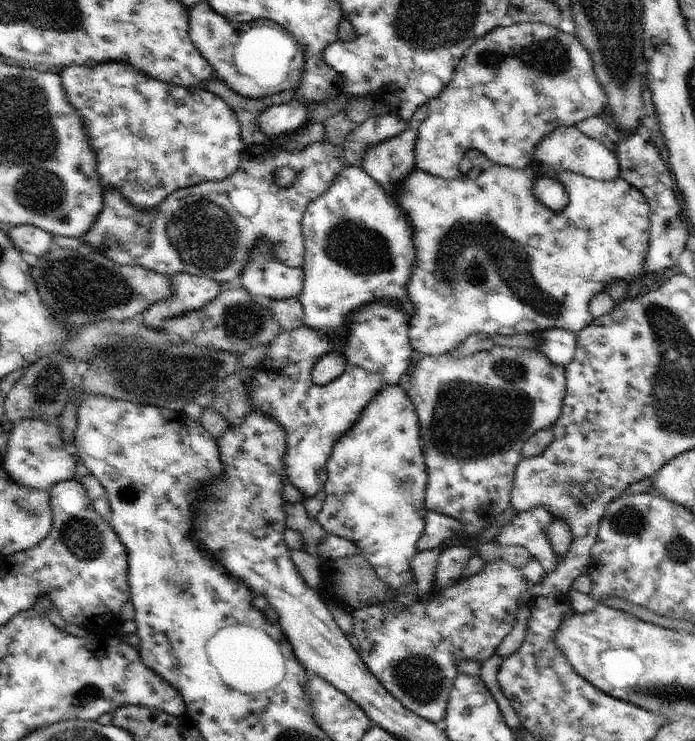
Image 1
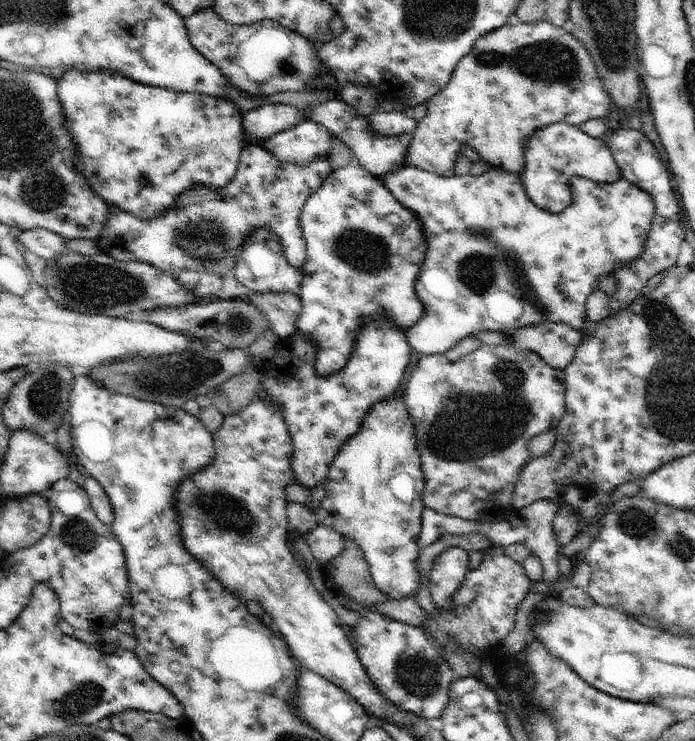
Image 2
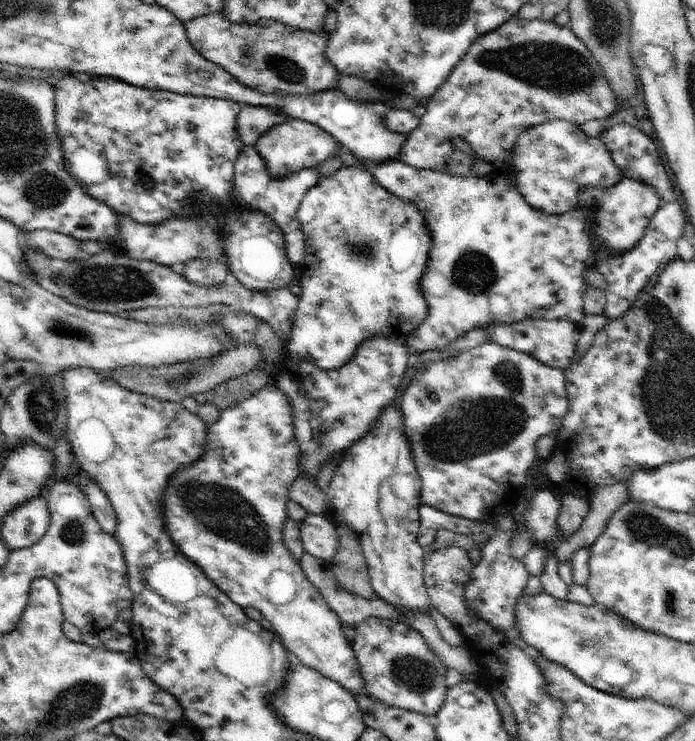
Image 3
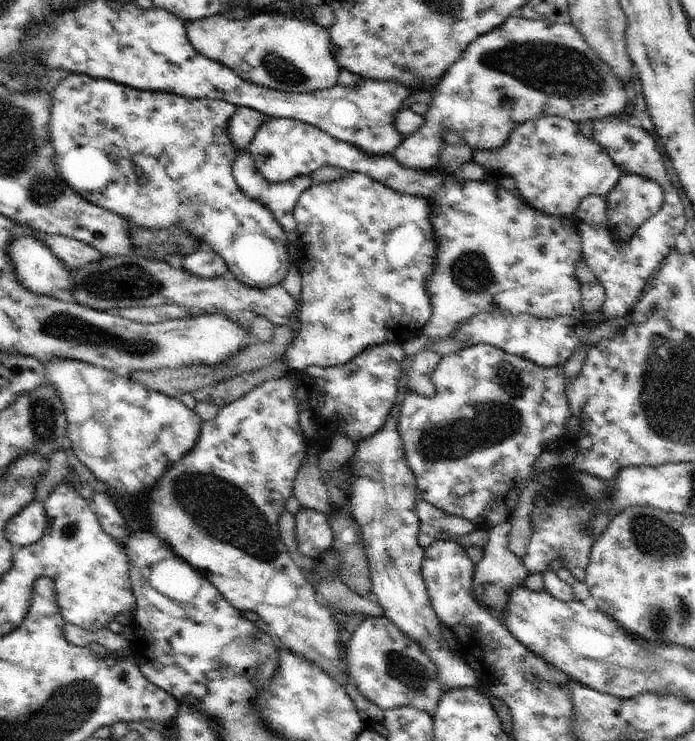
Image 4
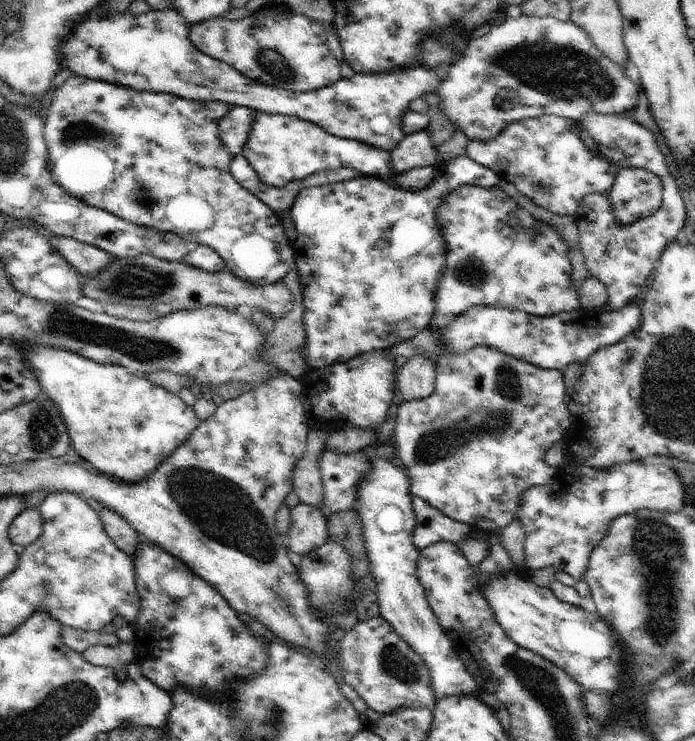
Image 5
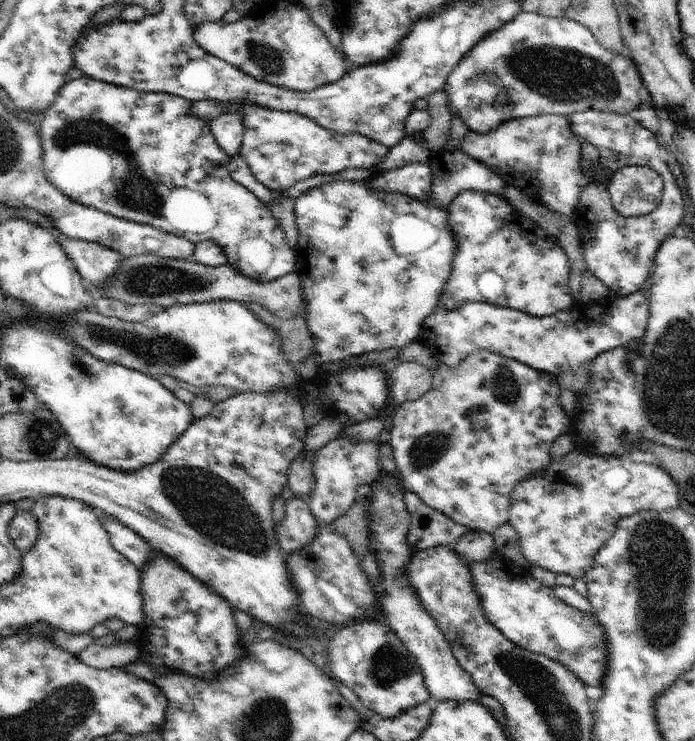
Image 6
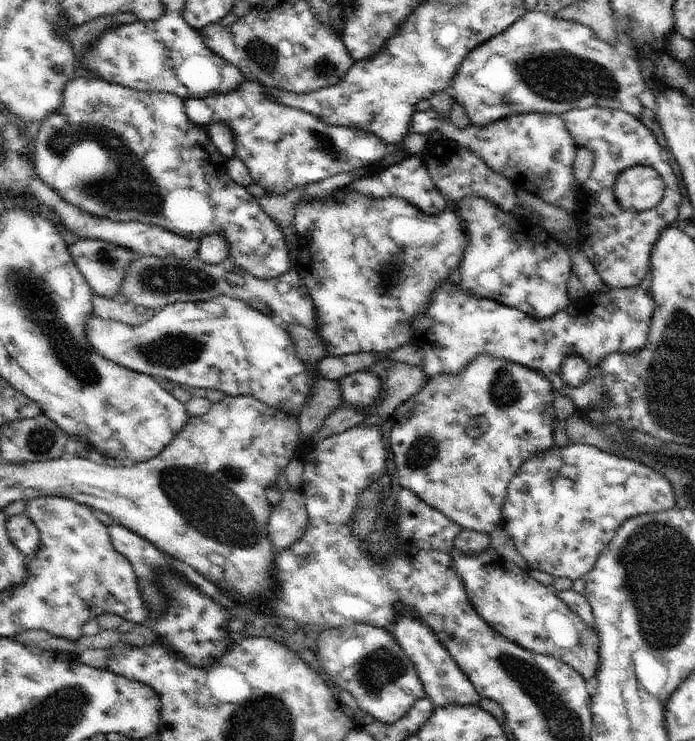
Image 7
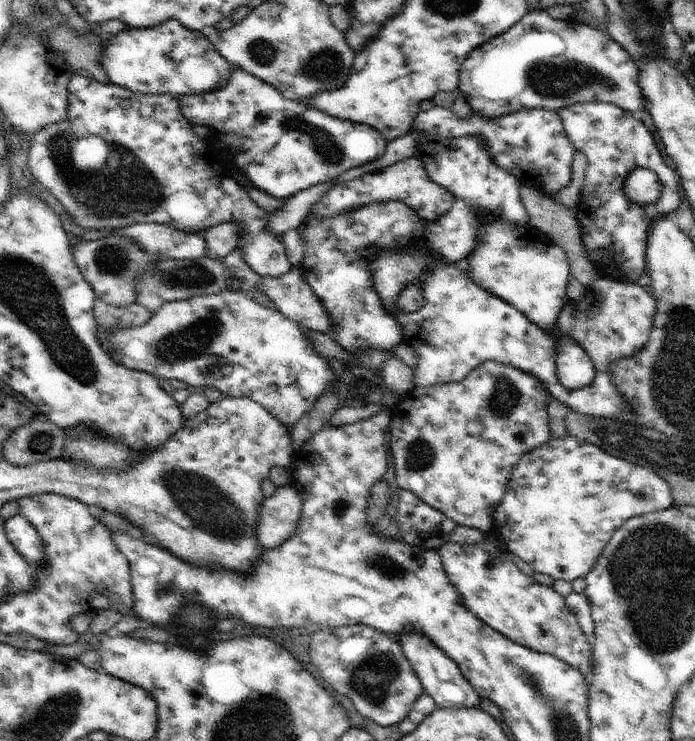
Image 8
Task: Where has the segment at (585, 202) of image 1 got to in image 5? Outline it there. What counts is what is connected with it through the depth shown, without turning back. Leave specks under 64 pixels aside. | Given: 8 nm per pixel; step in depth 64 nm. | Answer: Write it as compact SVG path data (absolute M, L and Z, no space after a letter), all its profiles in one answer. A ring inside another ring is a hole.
M257 111L252 132L242 153L260 180L276 188L282 188L294 180L304 180L320 170L340 170L344 166L382 182L390 182L392 176L396 176L390 164L391 152L372 148L358 140L332 136L317 124L283 114L262 114ZM639 168L620 169L608 198L620 226L636 224L656 214L662 206L664 188L658 176ZM464 184L452 190L440 207L440 234L446 244L444 272L436 284L434 316L427 327L433 333L446 330L460 314L475 306L524 311L537 317L551 317L561 312L580 310L579 290L574 286L569 246L548 223L531 214L497 186L483 188Z

